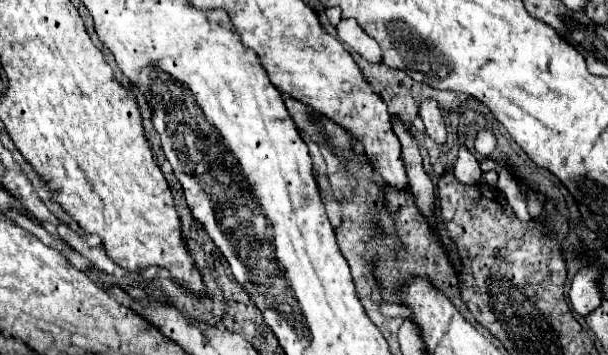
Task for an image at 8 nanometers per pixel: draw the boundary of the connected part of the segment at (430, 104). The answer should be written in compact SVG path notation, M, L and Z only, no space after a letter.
M427 98L419 104L419 116L427 128L427 134L437 142L443 144L445 142L445 122L443 122L443 114L441 108L437 104L435 98Z

